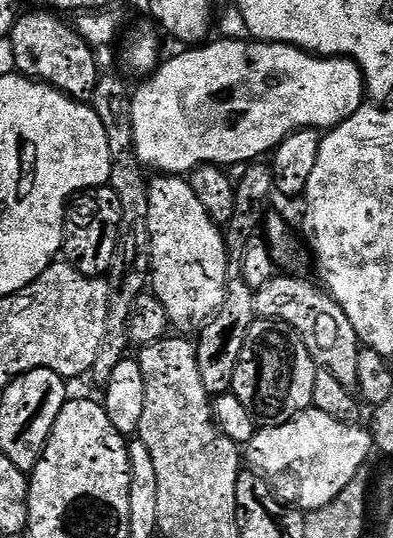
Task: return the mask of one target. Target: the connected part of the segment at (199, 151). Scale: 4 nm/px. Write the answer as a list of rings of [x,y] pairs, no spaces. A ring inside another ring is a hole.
[[[222,38],[216,39],[216,41],[216,44],[207,42],[202,46],[183,50],[187,52],[173,57],[172,60],[164,59],[142,81],[144,84],[139,89],[134,89],[131,100],[136,154],[139,156],[139,161],[142,165],[148,169],[156,168],[154,170],[156,173],[183,176],[184,174],[190,174],[195,168],[202,166],[202,164],[228,166],[227,164],[240,163],[239,165],[242,165],[244,162],[255,162],[260,158],[266,157],[263,156],[266,152],[267,155],[274,153],[286,136],[298,132],[300,128],[330,130],[336,128],[341,122],[345,122],[353,114],[357,114],[359,108],[364,107],[365,85],[363,82],[363,71],[359,68],[359,63],[355,60],[350,60],[347,56],[317,56],[303,51],[302,48],[295,48],[292,44],[268,44],[266,42],[235,41]]]

